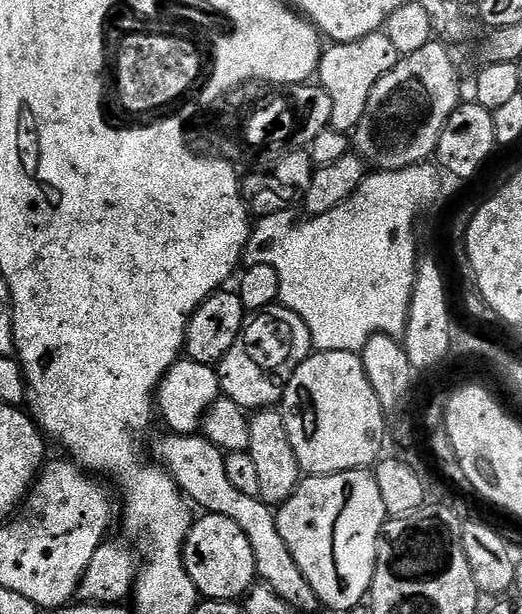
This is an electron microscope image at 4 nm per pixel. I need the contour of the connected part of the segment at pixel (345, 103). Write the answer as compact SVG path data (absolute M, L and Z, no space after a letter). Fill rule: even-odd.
M376 32L352 42L336 42L324 49L323 57L319 59L317 82L329 92L329 100L333 100L330 129L350 135L359 127L369 96L373 88L377 88L377 80L392 70L400 57L397 48L393 48L393 40L389 40L385 32Z

